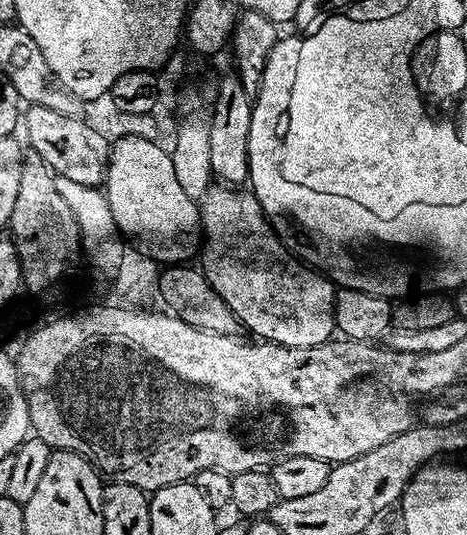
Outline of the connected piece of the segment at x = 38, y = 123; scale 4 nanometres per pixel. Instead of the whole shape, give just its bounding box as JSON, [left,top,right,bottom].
[25,106,111,188]

